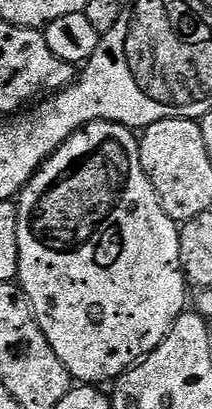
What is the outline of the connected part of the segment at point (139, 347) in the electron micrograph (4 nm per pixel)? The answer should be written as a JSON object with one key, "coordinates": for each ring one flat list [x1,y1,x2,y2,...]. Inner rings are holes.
{"coordinates":[[94,120,85,124,71,137,60,144,56,152,52,152,43,162,43,167,28,180,23,191,17,197,17,250,19,251,19,275,17,283,29,298,31,308,35,312,35,321,41,326,49,346,53,346,53,354,61,358,72,381,83,386,103,386,103,383,114,382,123,373,134,368,139,361,149,355,169,334,173,322,184,312,189,304,189,285,183,274,179,257,180,225,165,214,139,157,139,141,132,129,126,128,112,120]]}

